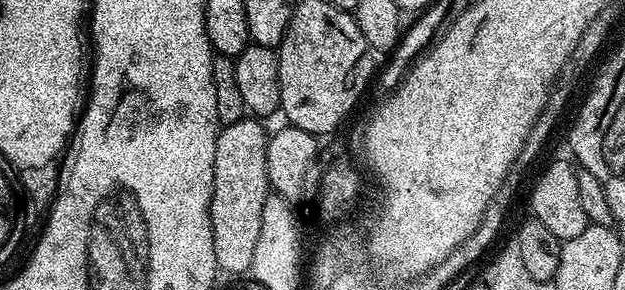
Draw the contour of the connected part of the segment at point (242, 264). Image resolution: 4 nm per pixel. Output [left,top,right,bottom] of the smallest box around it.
[210,116,271,274]

